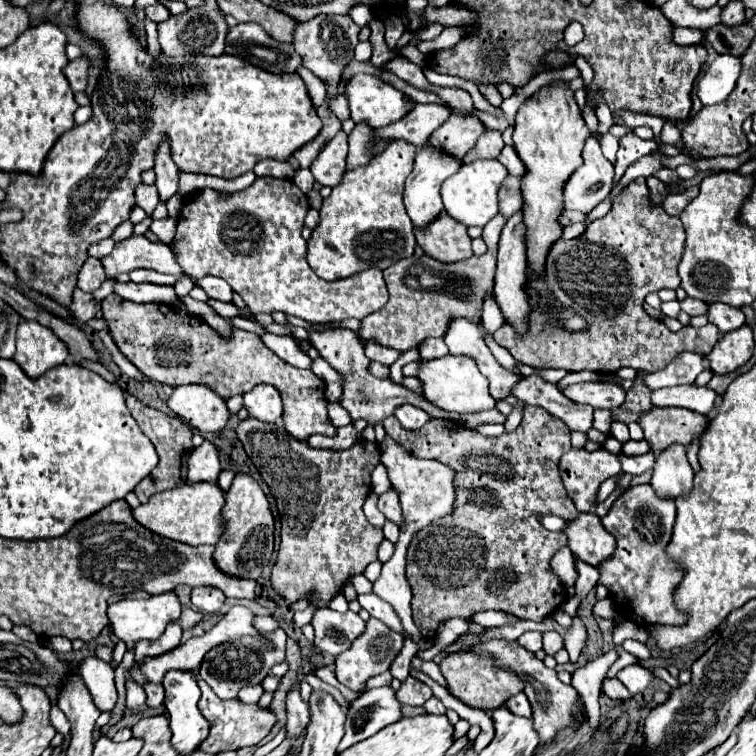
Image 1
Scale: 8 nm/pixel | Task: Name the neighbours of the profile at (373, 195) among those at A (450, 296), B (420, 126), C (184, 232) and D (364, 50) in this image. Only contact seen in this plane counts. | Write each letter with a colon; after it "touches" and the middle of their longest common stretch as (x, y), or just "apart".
A: touches (397, 261)
B: touches (406, 141)
C: touches (335, 279)
D: apart

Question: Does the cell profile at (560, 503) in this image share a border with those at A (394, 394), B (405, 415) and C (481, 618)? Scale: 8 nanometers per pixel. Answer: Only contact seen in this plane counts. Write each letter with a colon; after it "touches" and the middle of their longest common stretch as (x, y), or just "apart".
A: touches (454, 422)
B: touches (425, 423)
C: touches (496, 610)

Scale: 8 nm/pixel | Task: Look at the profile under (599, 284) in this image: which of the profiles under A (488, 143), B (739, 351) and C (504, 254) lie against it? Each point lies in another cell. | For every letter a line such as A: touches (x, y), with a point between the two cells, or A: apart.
A: apart
B: touches (713, 345)
C: touches (528, 305)

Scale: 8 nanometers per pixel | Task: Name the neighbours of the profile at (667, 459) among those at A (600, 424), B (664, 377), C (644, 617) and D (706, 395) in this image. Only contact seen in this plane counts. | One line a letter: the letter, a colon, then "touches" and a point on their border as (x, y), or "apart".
A: apart
B: apart
C: touches (658, 494)
D: apart

